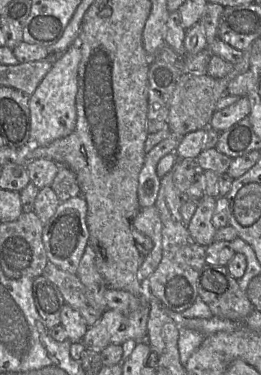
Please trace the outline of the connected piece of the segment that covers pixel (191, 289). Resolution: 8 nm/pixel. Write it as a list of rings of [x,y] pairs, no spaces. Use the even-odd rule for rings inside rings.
[[[173,171],[161,178],[160,190],[155,202],[162,222],[162,259],[148,277],[148,291],[168,309],[182,313],[199,298],[198,279],[206,264],[206,247],[198,244],[183,224],[181,205],[183,196],[173,183]]]

